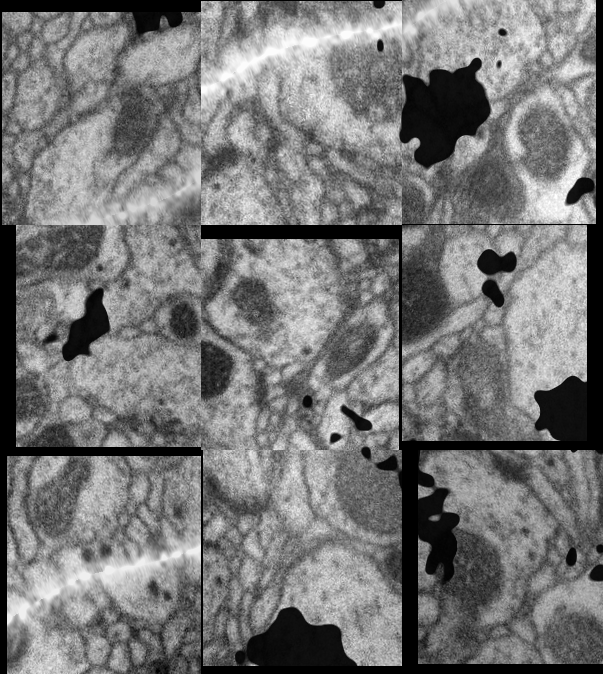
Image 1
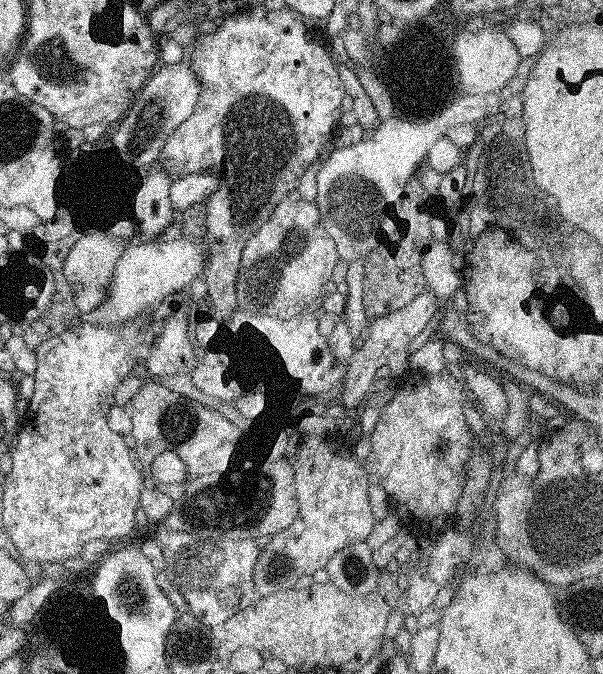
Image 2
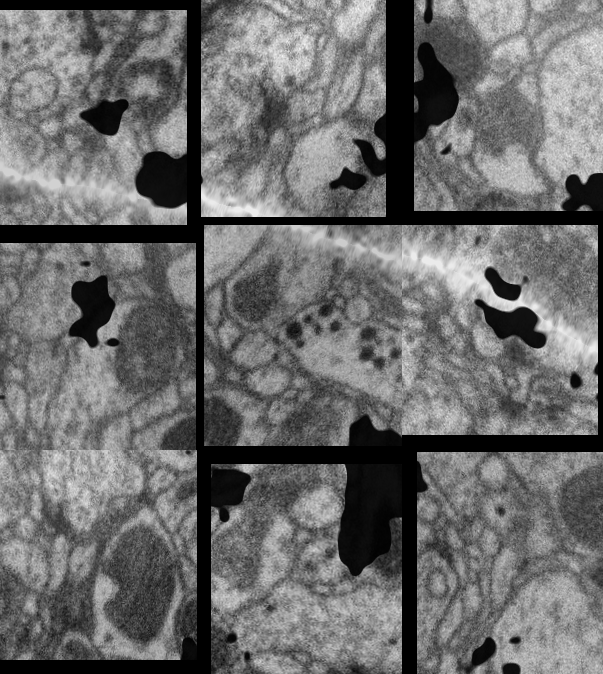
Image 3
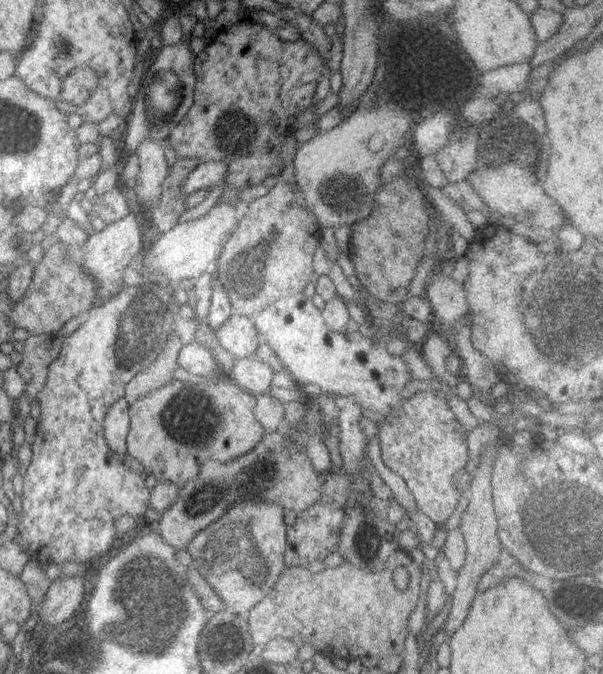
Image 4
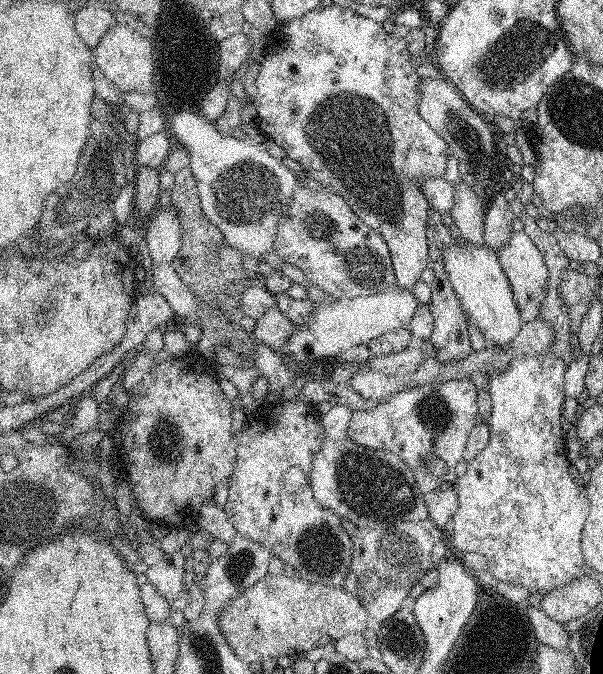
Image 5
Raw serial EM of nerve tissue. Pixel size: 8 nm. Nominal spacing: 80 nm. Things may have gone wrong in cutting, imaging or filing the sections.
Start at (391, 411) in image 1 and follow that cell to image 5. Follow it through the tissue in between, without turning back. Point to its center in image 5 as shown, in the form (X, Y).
(439, 194)

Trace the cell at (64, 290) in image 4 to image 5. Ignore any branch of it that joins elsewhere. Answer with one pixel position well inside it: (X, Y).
(577, 291)

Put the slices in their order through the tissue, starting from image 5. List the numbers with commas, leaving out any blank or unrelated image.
5, 2, 1, 4, 3

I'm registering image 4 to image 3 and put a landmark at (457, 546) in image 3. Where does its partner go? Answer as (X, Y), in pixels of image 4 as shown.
(423, 549)

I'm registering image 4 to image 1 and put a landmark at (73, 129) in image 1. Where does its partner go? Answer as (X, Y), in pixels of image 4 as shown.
(83, 332)

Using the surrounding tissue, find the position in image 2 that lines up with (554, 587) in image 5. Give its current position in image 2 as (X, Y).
(17, 568)

